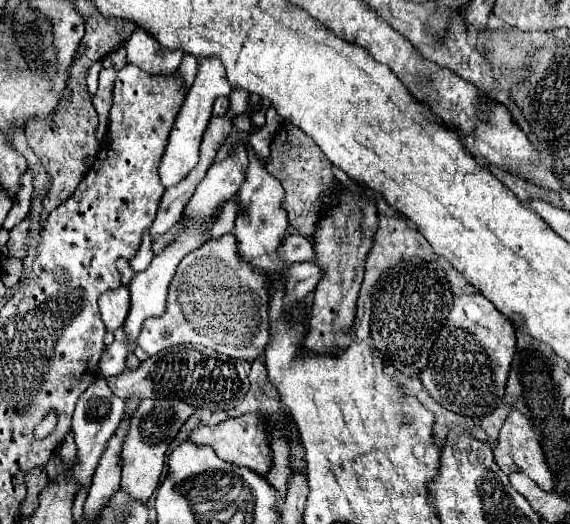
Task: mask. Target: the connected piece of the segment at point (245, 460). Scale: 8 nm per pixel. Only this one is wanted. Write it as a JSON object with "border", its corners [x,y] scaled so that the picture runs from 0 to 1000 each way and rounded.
{"border":[[[428,790],[414,798],[400,798],[375,813],[347,813],[333,824],[333,844],[344,851],[372,851],[382,874],[393,882],[407,882],[411,889],[432,889],[446,897],[449,905],[467,905],[474,893],[474,851],[470,851],[470,828],[463,824],[460,802],[453,790]]]}

